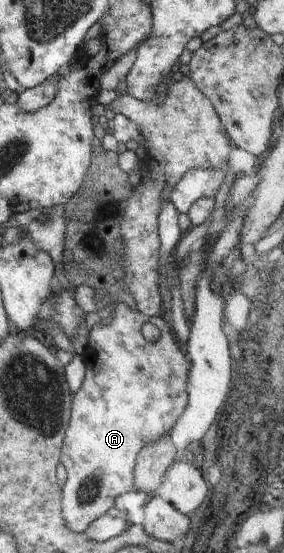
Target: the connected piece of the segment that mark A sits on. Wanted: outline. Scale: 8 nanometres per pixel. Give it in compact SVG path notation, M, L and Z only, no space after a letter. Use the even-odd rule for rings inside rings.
M118 304L117 306L110 308L106 311L109 314L109 322L107 324L99 325L95 324L88 332L88 345L85 347L83 356L86 371L84 374L84 381L81 388L73 394L72 399L72 411L70 414L69 424L65 431L65 438L63 439L63 446L61 449L60 462L65 466L67 471L66 482L61 487L62 490L62 515L65 519L66 525L76 533L85 533L87 527L100 516L103 516L109 508L115 505L119 505L119 497L125 492L134 490L134 468L136 460L140 450L144 449L151 443L156 443L159 439L170 436L170 432L173 430L178 418L182 415L188 403L188 394L186 391L188 383L188 368L187 359L179 347L180 343L175 338L175 334L172 327L169 327L168 321L162 316L148 317L138 311L132 311L125 304ZM145 322L151 322L155 324L160 330L160 338L157 342L147 342L141 333L141 328Z

